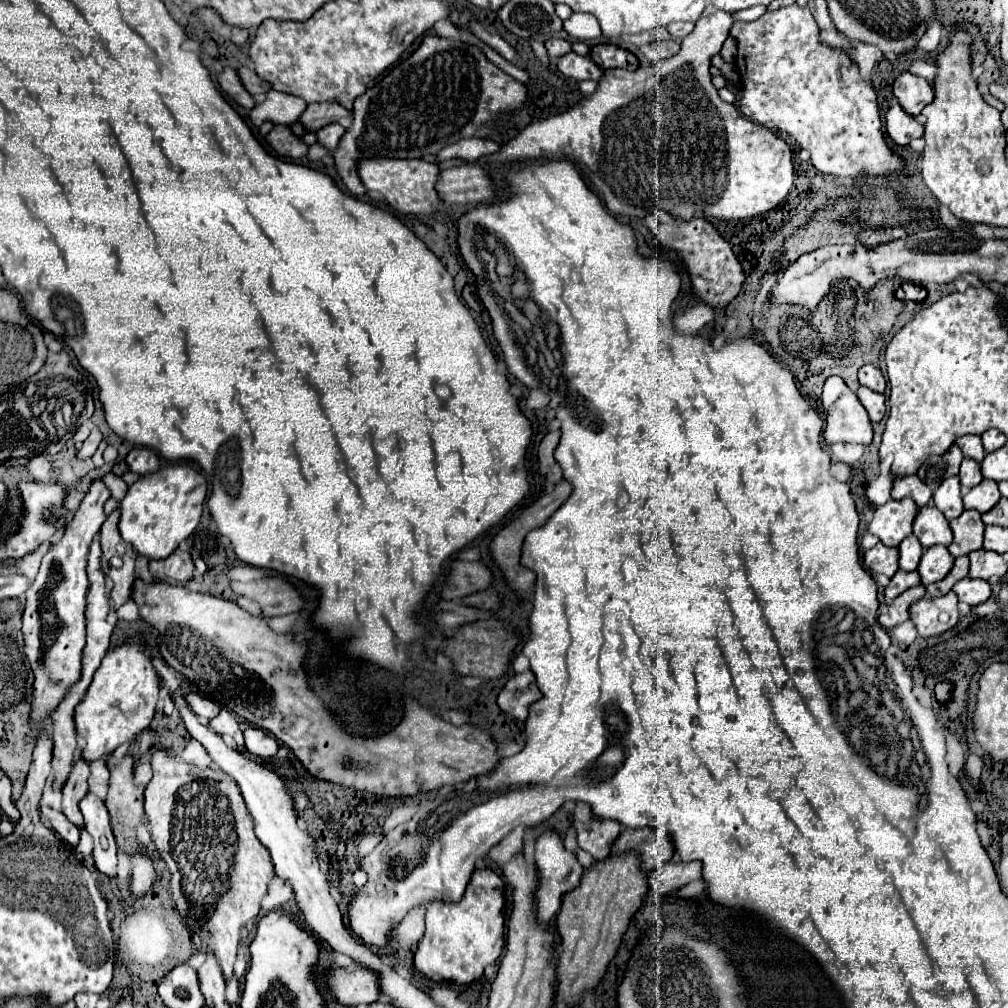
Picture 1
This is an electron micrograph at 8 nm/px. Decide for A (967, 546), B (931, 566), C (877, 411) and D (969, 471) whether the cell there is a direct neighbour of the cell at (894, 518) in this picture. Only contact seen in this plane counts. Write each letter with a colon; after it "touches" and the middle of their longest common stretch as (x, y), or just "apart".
A: apart
B: apart
C: apart
D: apart

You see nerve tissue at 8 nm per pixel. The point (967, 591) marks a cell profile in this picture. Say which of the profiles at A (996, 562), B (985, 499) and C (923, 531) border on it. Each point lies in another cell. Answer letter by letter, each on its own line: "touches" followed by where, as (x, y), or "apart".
A: touches (977, 577)
B: apart
C: apart

